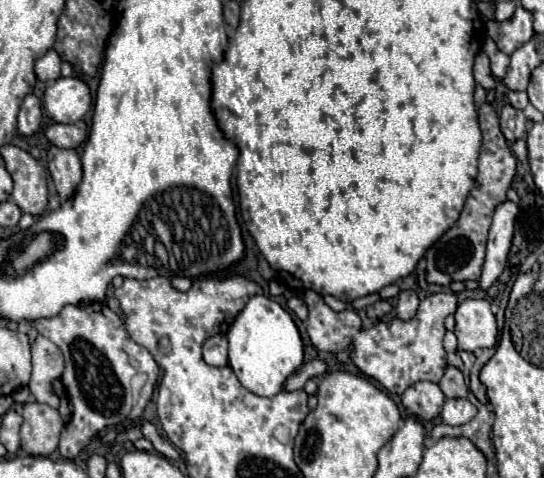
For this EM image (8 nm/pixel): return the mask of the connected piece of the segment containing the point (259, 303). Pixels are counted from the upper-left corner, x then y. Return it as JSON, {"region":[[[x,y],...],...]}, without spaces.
{"region":[[[255,295],[235,317],[227,331],[229,365],[239,383],[255,395],[273,397],[283,381],[303,363],[303,343],[291,315],[267,295]]]}

